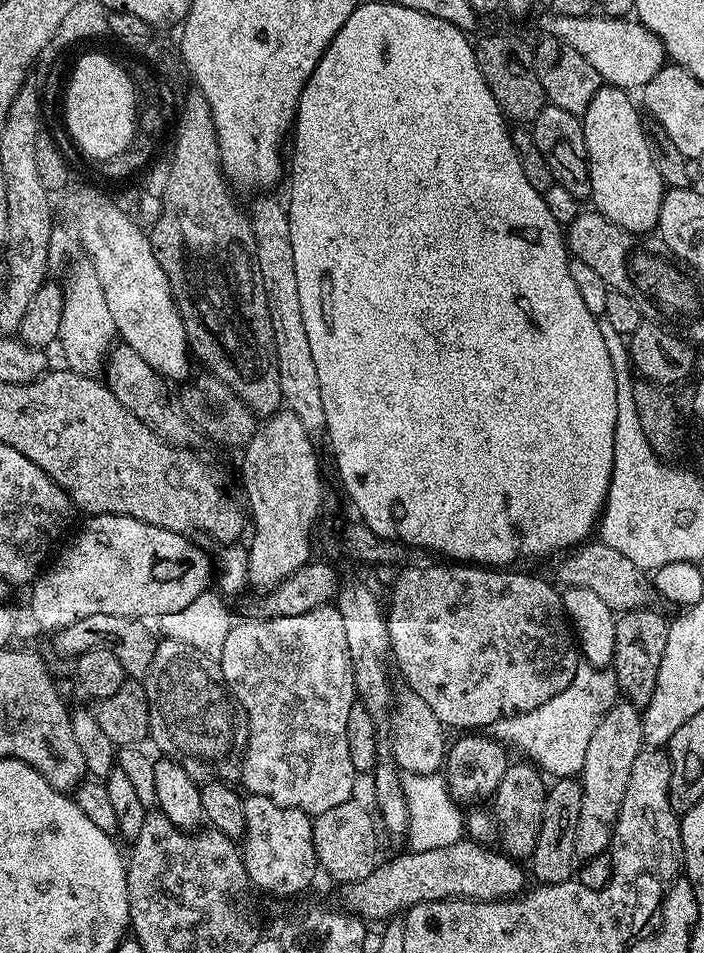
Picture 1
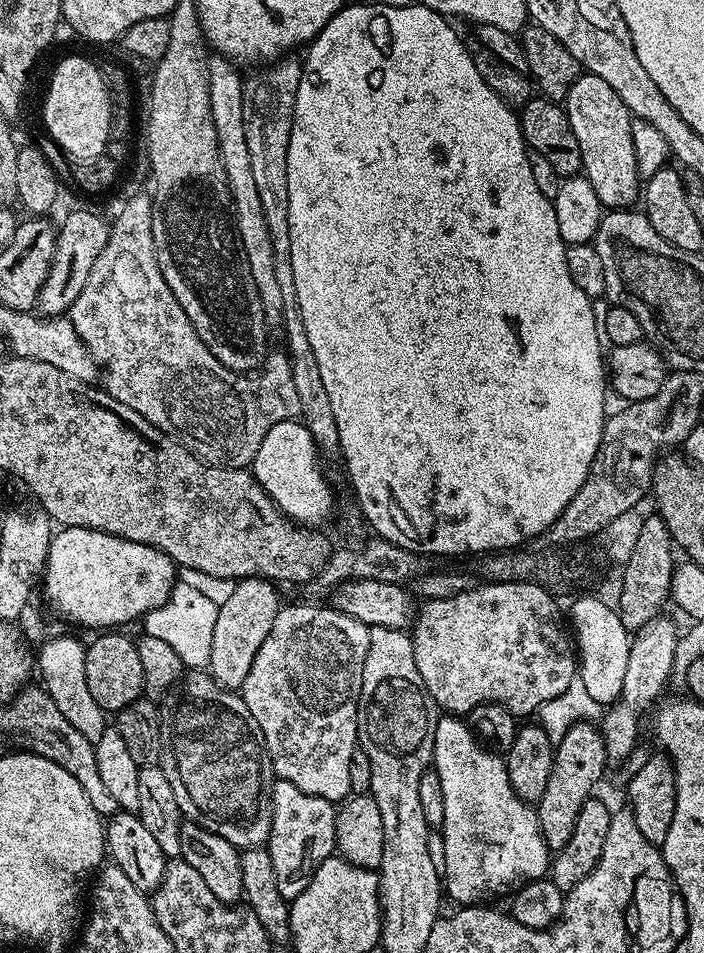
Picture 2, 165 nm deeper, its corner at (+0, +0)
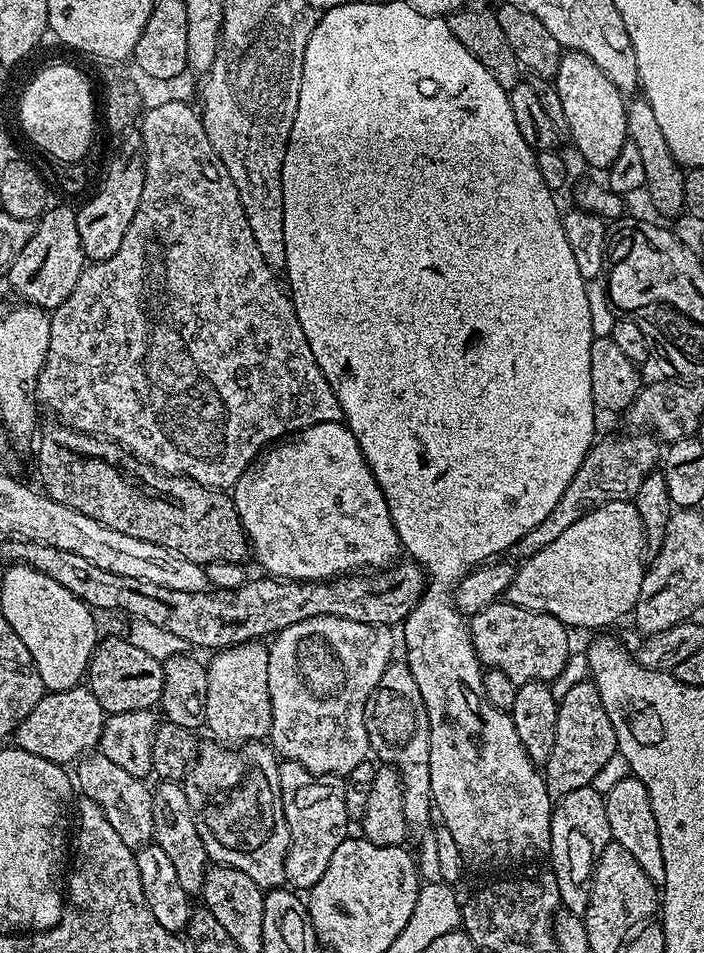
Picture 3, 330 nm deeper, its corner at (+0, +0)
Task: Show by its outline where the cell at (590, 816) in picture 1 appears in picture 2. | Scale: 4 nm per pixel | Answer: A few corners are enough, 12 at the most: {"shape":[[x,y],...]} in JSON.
{"shape":[[635,629],[622,694],[602,716],[609,761],[637,750],[640,719],[673,679],[678,629]]}

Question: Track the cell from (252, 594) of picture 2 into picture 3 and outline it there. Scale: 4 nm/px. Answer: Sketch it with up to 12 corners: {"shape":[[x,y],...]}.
{"shape":[[267,643],[207,661],[207,731],[224,746],[272,731]]}

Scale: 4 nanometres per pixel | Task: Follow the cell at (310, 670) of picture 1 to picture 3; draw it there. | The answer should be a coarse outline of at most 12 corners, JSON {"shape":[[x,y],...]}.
{"shape":[[306,618],[268,649],[270,744],[318,776],[369,759],[391,627]]}

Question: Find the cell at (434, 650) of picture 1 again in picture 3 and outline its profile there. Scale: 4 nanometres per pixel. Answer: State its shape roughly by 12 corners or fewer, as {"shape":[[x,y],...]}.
{"shape":[[507,602],[471,617],[485,669],[517,686],[553,682],[570,632]]}

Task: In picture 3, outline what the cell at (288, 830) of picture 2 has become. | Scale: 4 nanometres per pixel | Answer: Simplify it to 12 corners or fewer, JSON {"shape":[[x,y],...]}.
{"shape":[[280,764],[293,889],[311,890],[349,835],[345,781]]}

